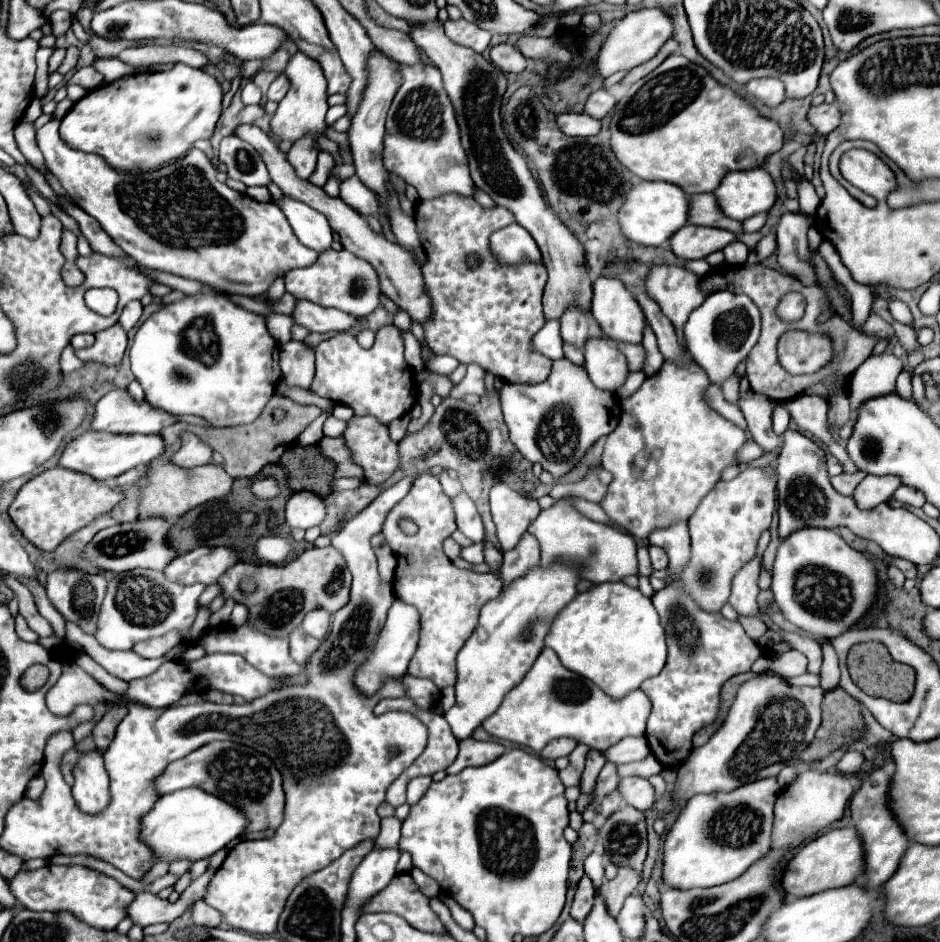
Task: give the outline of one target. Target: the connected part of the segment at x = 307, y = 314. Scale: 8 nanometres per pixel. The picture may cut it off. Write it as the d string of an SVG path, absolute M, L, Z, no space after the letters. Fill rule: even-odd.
M299 300L293 312L293 320L313 332L345 332L353 330L361 318L349 316L337 308L325 308L309 300Z

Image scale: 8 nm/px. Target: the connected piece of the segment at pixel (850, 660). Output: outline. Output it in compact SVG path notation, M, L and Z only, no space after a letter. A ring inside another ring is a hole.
M867 642L867 644L853 646L847 656L847 668L849 668L851 680L869 696L887 698L891 702L903 702L903 700L909 700L913 694L913 686L915 686L913 668L893 662L887 648L879 642Z

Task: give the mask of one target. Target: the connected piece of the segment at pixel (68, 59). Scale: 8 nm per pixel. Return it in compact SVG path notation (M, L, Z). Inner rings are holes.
M69 46L69 48L67 48L67 56L65 56L65 60L63 60L63 64L59 66L57 72L67 74L67 72L77 64L77 58L79 58L79 48L77 48L77 46Z

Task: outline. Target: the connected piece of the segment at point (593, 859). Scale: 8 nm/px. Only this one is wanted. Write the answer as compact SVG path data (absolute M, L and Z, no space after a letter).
M593 852L587 860L585 860L585 874L589 874L591 878L597 878L597 874L601 874L601 864L603 864L603 856Z

